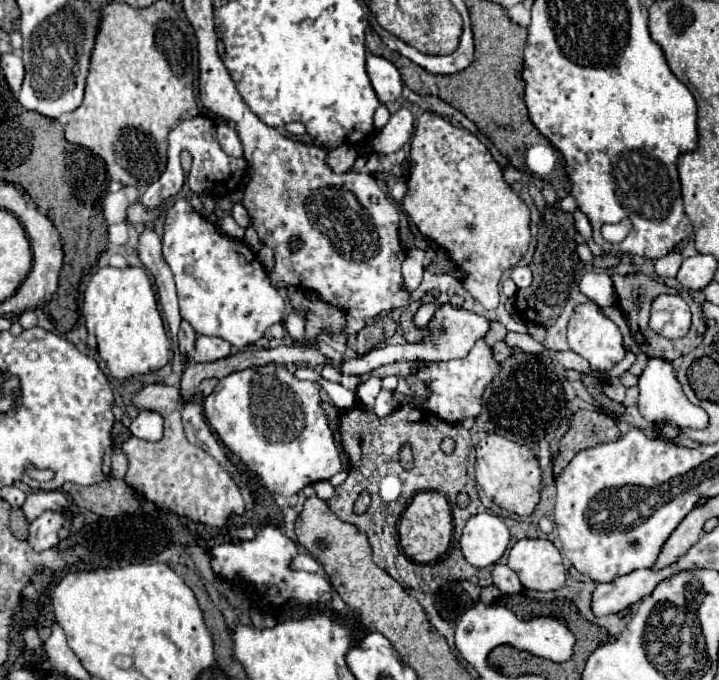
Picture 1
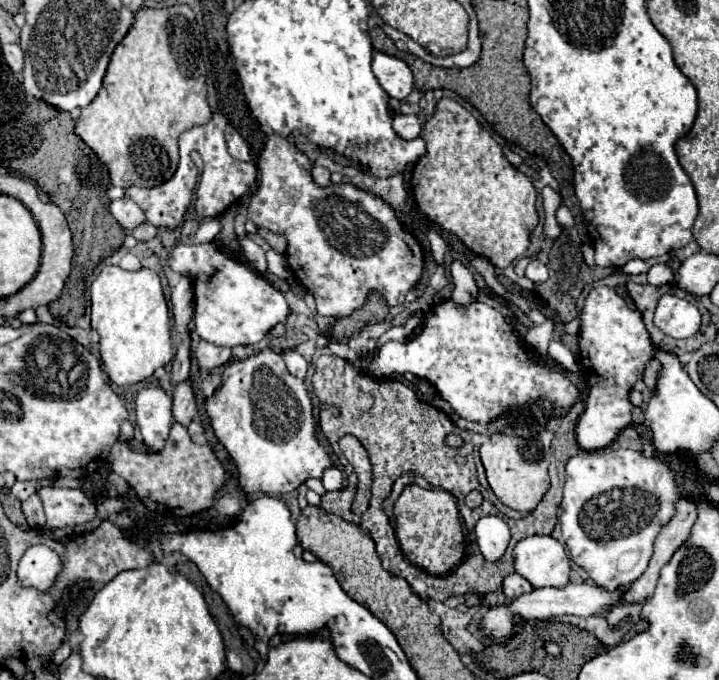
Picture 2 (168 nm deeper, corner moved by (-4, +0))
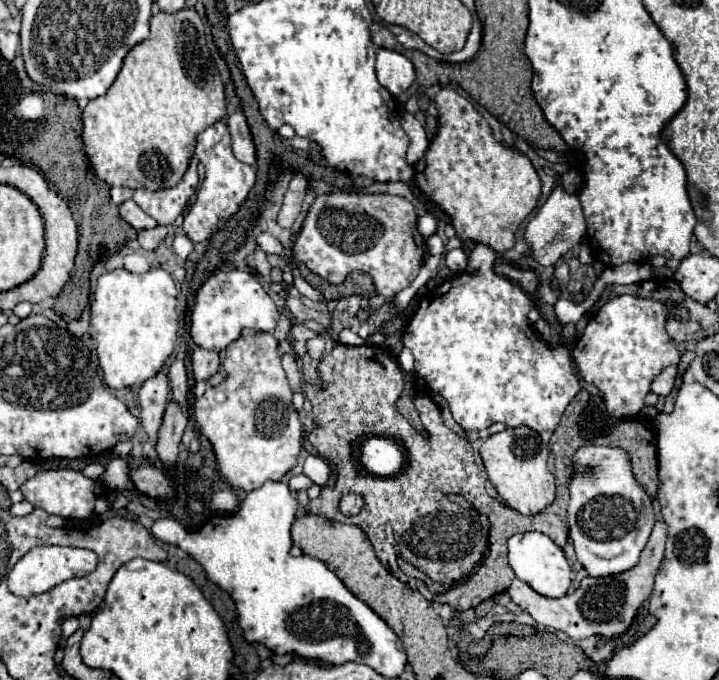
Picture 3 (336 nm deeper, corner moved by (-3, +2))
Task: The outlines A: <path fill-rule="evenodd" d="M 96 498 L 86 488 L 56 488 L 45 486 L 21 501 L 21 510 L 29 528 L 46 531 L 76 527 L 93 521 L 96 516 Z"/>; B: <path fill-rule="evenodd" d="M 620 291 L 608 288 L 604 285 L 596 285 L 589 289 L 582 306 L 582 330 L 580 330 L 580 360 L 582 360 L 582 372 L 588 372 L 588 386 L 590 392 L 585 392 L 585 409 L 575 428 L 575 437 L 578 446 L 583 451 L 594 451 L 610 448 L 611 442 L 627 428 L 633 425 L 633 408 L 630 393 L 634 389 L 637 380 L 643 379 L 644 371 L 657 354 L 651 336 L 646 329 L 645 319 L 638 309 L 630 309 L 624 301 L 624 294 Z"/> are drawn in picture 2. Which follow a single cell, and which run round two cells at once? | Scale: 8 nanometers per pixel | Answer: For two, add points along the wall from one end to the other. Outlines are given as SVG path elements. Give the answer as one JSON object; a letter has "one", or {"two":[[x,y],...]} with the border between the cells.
{"A":{"two":[[37,493],[36,495],[41,502],[46,519],[43,525],[44,528]]},"B":"one"}

